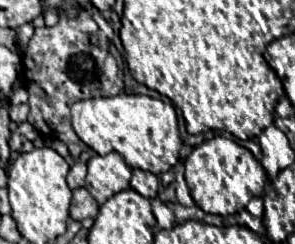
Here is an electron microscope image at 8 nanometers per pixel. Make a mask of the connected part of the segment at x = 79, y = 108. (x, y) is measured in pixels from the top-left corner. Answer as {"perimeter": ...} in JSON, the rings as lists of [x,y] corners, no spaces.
{"perimeter":[[[117,94],[113,98],[79,100],[71,106],[71,122],[75,134],[97,154],[119,152],[131,168],[165,174],[179,162],[181,136],[177,128],[177,114],[171,104],[139,94]]]}

